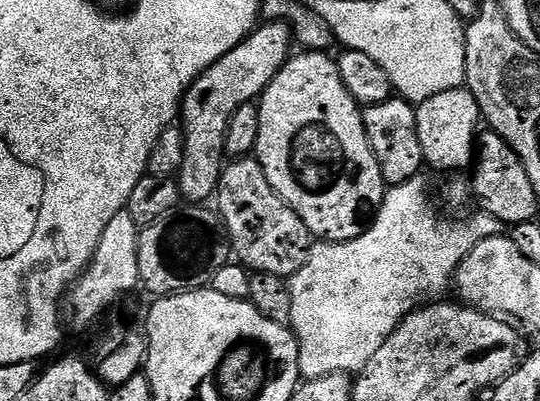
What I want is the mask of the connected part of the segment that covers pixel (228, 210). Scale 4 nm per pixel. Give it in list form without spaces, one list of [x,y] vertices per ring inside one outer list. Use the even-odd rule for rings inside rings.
[[[255,157],[237,158],[225,165],[220,172],[220,185],[216,187],[214,202],[217,202],[218,213],[228,229],[232,253],[239,265],[258,274],[291,279],[300,271],[302,264],[306,264],[308,252],[314,245],[312,234],[306,224],[302,224],[298,212],[287,206],[282,196],[270,188],[270,180],[266,180],[266,172],[262,172]]]

